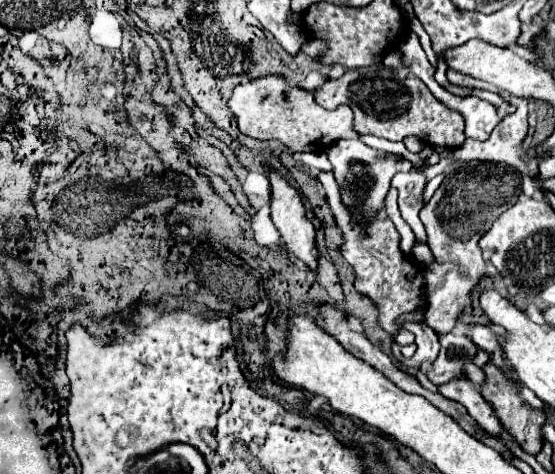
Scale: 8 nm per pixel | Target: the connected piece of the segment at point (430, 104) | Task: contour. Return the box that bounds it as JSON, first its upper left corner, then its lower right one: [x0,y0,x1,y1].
[314,68,464,148]

